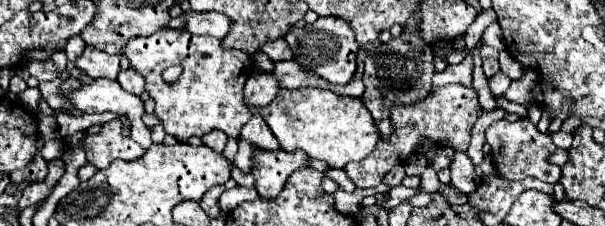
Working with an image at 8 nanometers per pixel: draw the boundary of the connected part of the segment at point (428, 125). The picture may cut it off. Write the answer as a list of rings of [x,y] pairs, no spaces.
[[[448,84],[448,86],[434,86],[430,90],[430,96],[420,100],[418,104],[410,104],[410,108],[398,108],[390,110],[390,122],[394,124],[394,132],[388,140],[378,140],[374,152],[360,162],[350,162],[344,166],[346,176],[358,186],[378,186],[382,178],[390,172],[390,168],[396,164],[396,158],[400,162],[406,162],[406,158],[420,150],[420,146],[430,140],[436,146],[448,146],[456,152],[464,152],[470,144],[470,130],[478,116],[482,114],[482,108],[478,104],[478,94],[472,88],[466,88],[462,84]]]

